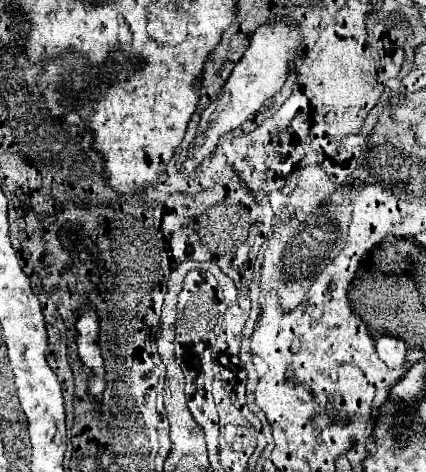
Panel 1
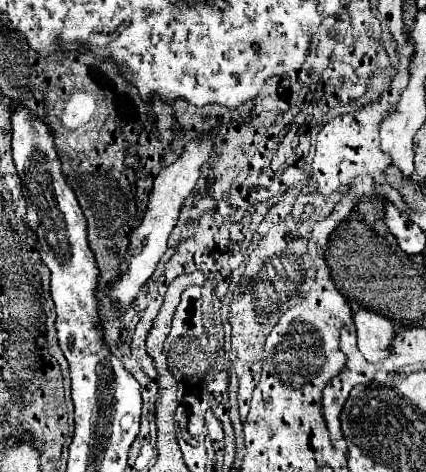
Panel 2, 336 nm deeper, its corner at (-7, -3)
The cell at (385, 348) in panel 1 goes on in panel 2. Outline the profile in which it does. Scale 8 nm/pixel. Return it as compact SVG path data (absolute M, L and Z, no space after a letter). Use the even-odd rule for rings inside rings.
M359 307L353 313L353 323L357 329L357 343L359 343L359 351L365 355L367 361L377 363L381 359L385 359L389 355L389 345L393 341L393 323L375 313L373 309L365 309Z

